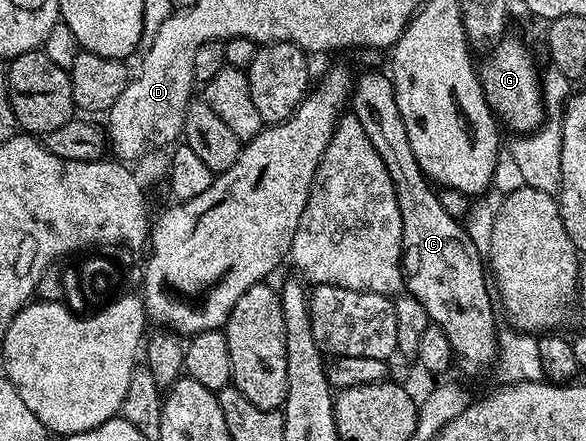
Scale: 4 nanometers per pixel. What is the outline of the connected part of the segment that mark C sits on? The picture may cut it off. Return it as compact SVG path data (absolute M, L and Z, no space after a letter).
M374 71L364 74L361 78L359 76L350 103L352 113L365 130L370 143L374 145L375 152L382 158L382 163L386 165L386 173L389 174L391 184L394 185L398 213L402 217L400 262L404 268L404 287L407 294L422 301L422 309L426 309L429 320L437 323L442 333L446 333L446 338L452 346L453 356L458 360L458 367L468 375L480 375L487 367L489 370L498 357L498 326L496 327L496 315L492 312L494 295L490 290L490 279L486 274L486 263L482 258L481 248L479 251L475 241L464 232L465 224L459 219L450 217L450 213L442 209L439 194L435 190L431 191L433 190L431 182L418 165L414 151L410 147L391 78L387 74L382 75Z

